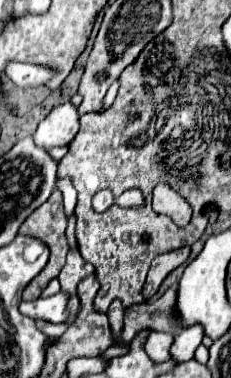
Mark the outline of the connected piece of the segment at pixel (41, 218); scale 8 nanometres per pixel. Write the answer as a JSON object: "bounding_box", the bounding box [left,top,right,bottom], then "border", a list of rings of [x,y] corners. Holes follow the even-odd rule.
{"bounding_box":[20,188,78,300],"border":[[[54,188],[52,196],[50,196],[42,206],[38,206],[38,208],[36,208],[28,218],[26,218],[26,222],[20,226],[20,234],[34,236],[34,238],[42,240],[42,242],[50,248],[50,262],[46,264],[46,268],[42,270],[42,274],[38,274],[38,276],[36,276],[36,278],[34,278],[34,280],[24,288],[24,296],[22,296],[22,300],[34,300],[34,298],[38,298],[38,296],[40,296],[40,292],[48,286],[48,282],[60,274],[60,270],[62,270],[62,268],[64,268],[64,264],[66,264],[68,244],[70,250],[78,247],[75,227],[76,217],[74,215],[72,218],[68,219],[66,229],[66,216],[64,216],[64,210],[62,210],[62,192],[60,192],[58,188]],[[66,237],[68,242],[66,242]]]}

